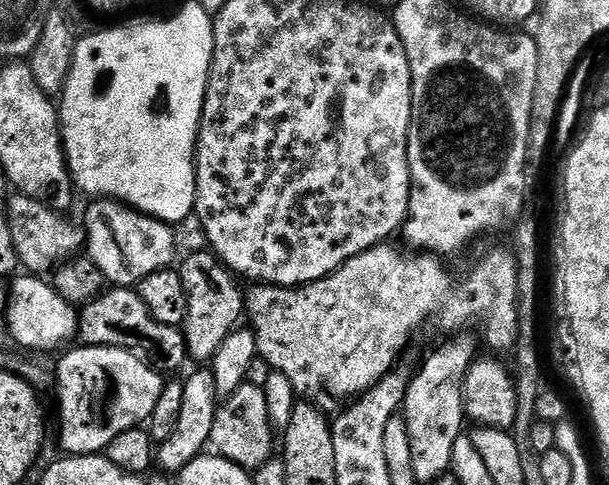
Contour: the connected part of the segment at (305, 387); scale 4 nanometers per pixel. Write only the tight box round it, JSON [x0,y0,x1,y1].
[246,244,519,398]

